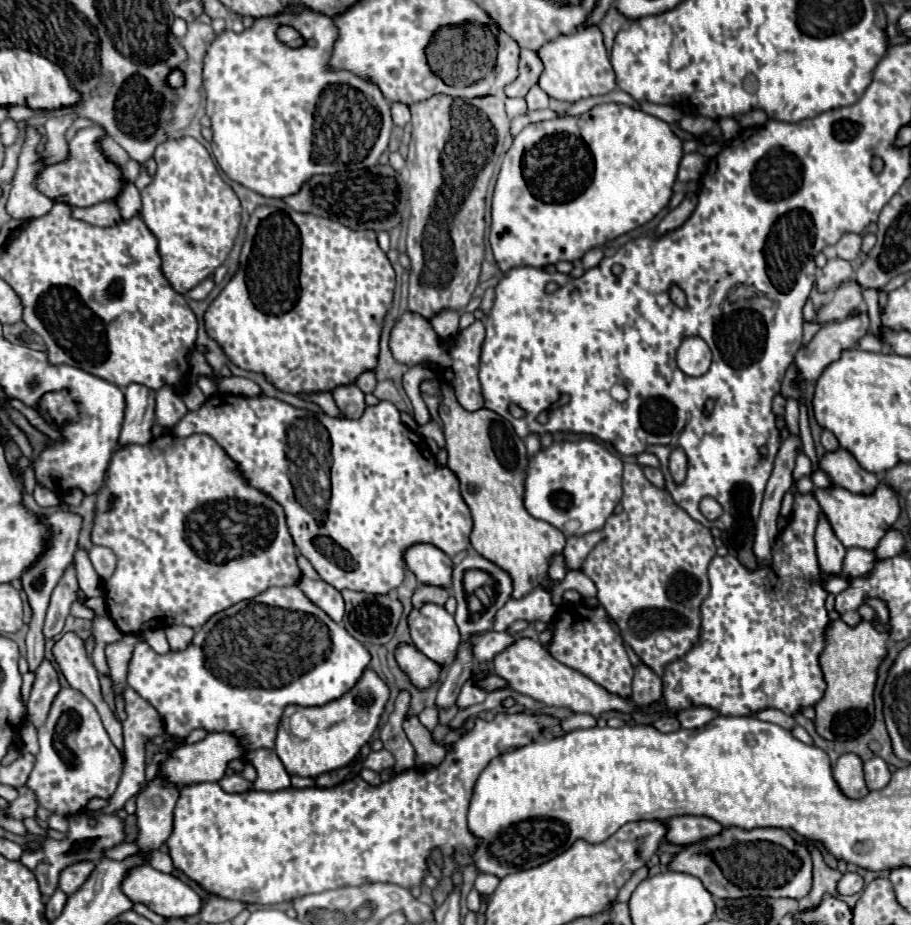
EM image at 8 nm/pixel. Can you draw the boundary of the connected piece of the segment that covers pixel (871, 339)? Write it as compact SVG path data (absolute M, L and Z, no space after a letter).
M867 334L867 336L863 336L861 338L861 342L859 342L859 348L861 350L867 350L867 352L881 352L881 340L877 340L873 334Z

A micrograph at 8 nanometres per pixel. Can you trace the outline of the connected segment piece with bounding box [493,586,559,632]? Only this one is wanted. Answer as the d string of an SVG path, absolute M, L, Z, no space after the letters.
M537 586L533 588L527 596L519 600L509 600L495 616L493 630L495 632L505 632L513 622L525 620L529 624L533 622L553 622L557 616L559 606L553 602L553 594L547 586Z

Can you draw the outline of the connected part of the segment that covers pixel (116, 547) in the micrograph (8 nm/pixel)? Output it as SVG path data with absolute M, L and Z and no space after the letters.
M193 434L187 438L175 438L175 436L159 436L153 438L149 444L139 446L131 444L127 448L119 448L107 468L107 482L103 488L97 492L97 502L95 502L95 518L93 518L93 528L91 528L91 542L95 546L105 546L111 548L117 556L117 568L109 580L103 582L105 586L105 604L109 618L115 622L117 630L121 634L141 634L151 628L167 628L175 622L187 624L187 626L201 626L209 616L227 610L229 606L255 598L257 594L265 592L269 586L291 586L297 582L301 576L301 570L295 562L295 544L287 532L285 526L285 514L283 508L263 492L247 486L247 482L239 476L235 462L223 452L223 448L207 434Z

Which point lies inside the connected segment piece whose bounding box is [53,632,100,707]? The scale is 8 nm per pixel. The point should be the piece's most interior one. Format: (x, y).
(69, 652)

